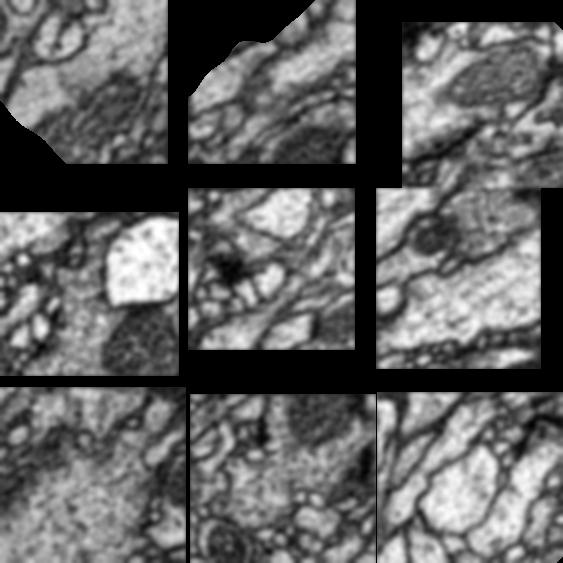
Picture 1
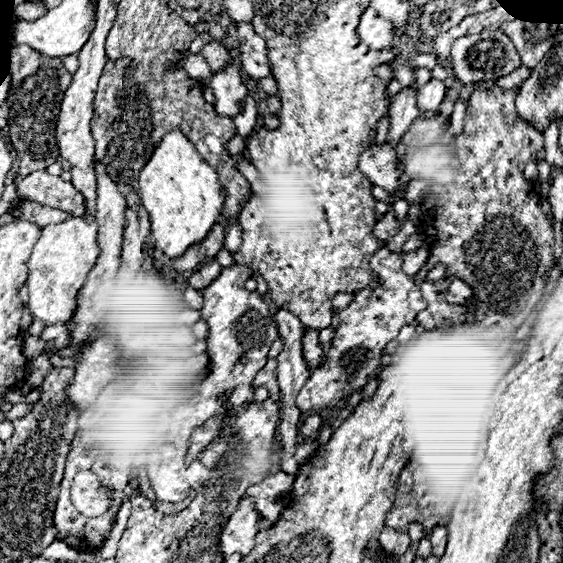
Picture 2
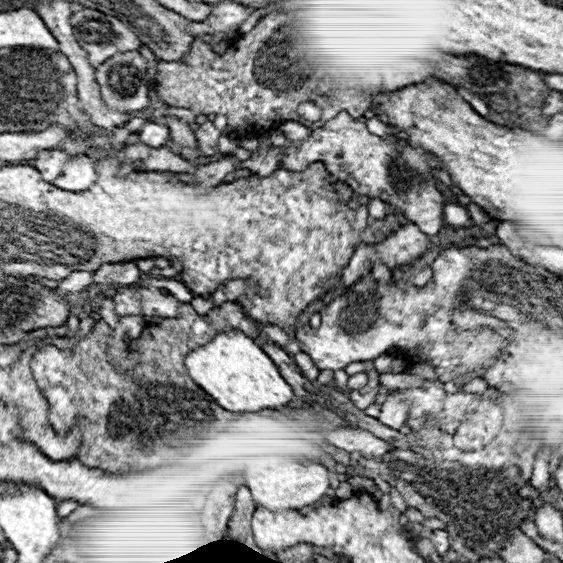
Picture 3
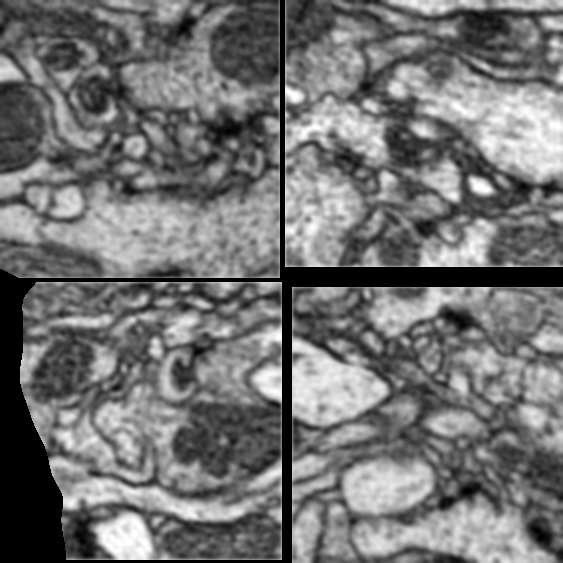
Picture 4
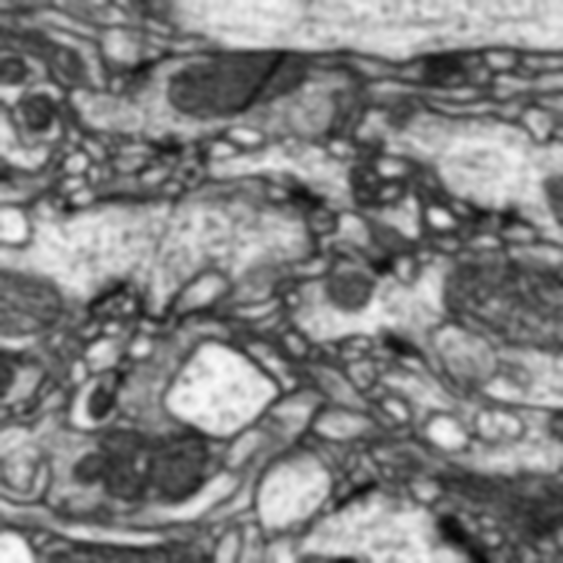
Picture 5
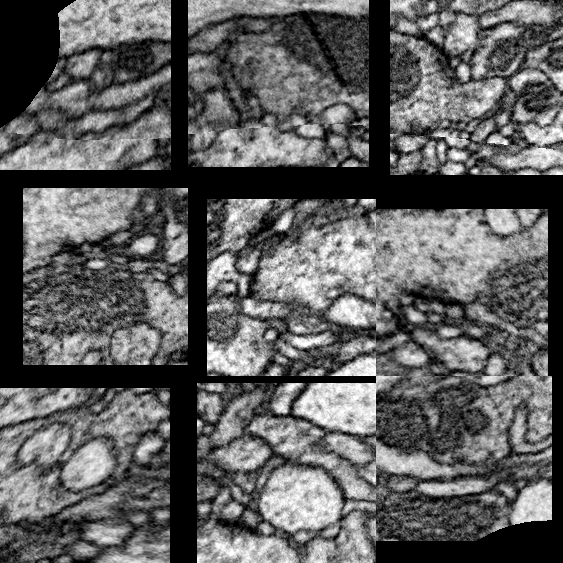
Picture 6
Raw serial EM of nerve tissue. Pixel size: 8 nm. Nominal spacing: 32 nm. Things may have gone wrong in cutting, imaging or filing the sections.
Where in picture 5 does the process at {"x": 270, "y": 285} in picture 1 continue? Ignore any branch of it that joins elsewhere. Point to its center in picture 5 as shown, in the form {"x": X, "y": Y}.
{"x": 395, "y": 407}

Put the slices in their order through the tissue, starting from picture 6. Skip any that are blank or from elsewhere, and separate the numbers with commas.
6, 5, 4, 3, 2, 1

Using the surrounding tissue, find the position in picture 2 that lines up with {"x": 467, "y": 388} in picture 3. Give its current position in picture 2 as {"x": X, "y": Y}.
{"x": 133, "y": 475}

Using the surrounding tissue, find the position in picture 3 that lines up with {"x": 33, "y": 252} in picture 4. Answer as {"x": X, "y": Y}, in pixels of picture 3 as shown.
{"x": 34, "y": 216}

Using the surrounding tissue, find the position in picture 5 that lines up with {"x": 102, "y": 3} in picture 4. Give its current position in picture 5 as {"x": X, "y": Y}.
{"x": 53, "y": 22}

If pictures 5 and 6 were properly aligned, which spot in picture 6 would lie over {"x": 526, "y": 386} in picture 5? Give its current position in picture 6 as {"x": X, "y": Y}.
{"x": 39, "y": 393}

